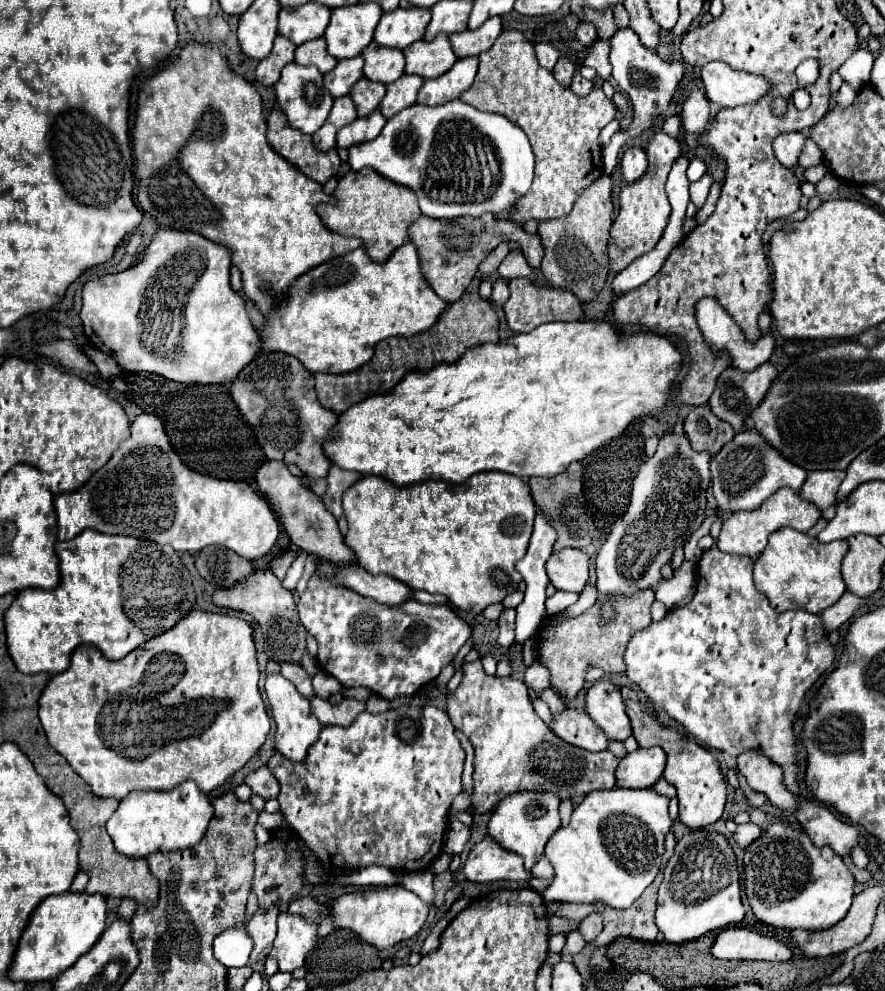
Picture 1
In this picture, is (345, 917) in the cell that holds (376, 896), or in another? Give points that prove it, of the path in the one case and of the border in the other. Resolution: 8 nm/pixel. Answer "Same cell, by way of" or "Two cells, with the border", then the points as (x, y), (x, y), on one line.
Same cell, by way of (363, 910)

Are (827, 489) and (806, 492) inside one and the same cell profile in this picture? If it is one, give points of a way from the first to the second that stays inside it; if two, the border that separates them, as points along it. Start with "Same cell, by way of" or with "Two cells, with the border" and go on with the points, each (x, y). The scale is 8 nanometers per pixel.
Same cell, by way of (827, 491)

